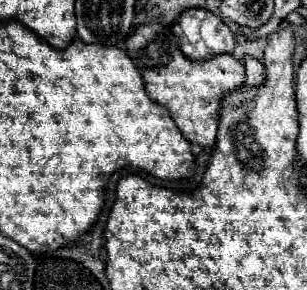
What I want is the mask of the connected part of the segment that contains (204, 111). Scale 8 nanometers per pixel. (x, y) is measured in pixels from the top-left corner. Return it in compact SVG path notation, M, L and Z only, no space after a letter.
M157 22L139 26L133 36L127 38L125 50L135 66L141 70L147 94L161 106L167 106L181 134L199 146L215 148L217 122L221 102L227 94L239 90L245 84L245 66L231 54L219 54L211 60L193 62L185 58L175 44L177 38L169 26Z

